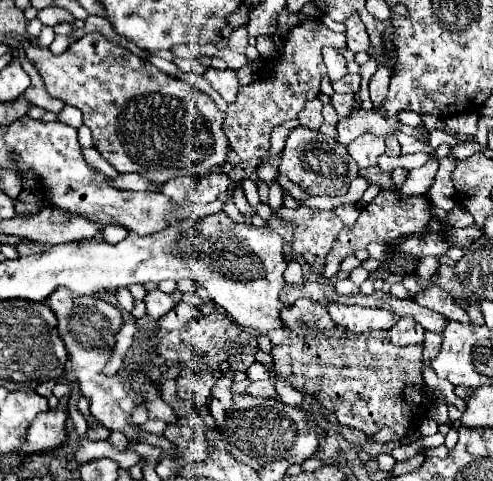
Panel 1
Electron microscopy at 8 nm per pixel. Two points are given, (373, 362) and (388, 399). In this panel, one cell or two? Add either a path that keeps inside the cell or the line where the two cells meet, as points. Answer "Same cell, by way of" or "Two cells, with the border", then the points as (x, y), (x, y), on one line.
Same cell, by way of (395, 366), (391, 392)

